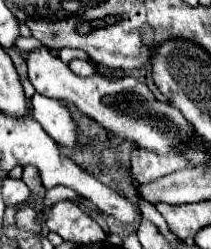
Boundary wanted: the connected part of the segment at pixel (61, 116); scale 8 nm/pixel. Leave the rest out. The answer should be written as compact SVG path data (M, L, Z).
M35 94L31 100L31 106L35 104L33 118L43 126L43 130L59 144L73 148L77 140L77 126L71 120L69 110L53 98L45 98L41 94Z

